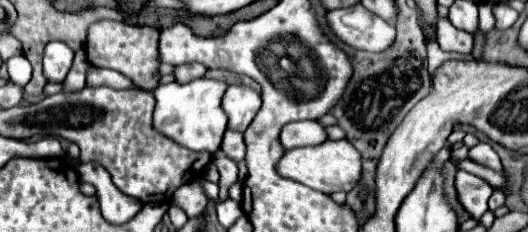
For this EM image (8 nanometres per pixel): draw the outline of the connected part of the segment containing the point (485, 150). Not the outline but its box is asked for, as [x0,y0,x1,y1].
[470,143,502,171]

